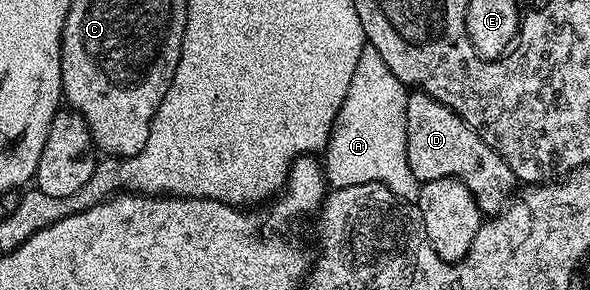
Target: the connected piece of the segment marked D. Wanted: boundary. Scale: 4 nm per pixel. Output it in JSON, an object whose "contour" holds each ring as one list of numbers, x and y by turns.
{"contour":[[422,91,408,92,407,99,408,163,416,179,422,183,455,177,469,187,480,214,494,215,504,208,512,196,511,188,517,185,517,178,505,159,501,159,501,155,497,155,497,151,493,151,489,143,485,143,481,135,445,103]]}

